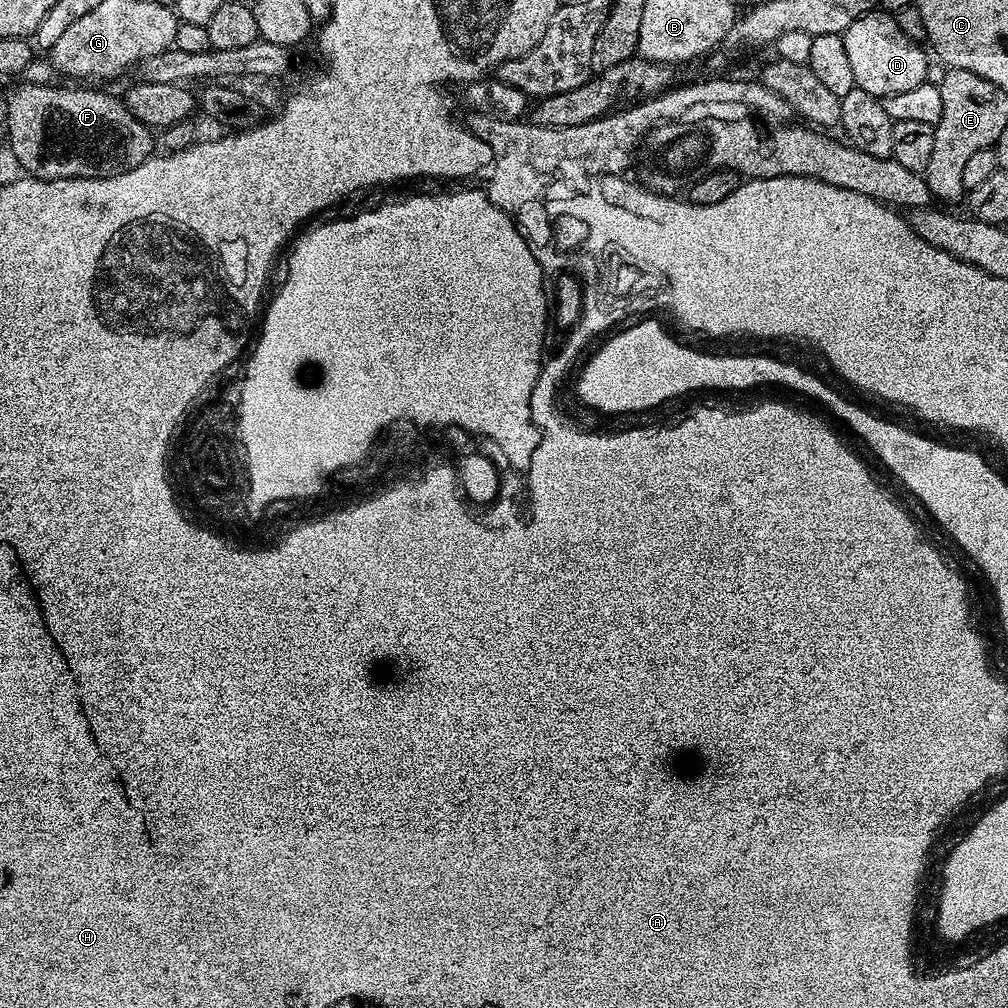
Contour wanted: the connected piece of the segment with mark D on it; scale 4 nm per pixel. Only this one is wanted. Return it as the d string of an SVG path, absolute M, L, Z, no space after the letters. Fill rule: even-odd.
M873 10L859 16L842 35L856 87L866 90L866 94L877 98L903 94L906 90L914 90L914 86L922 86L929 79L929 53L924 53L917 41L902 34L895 15Z

